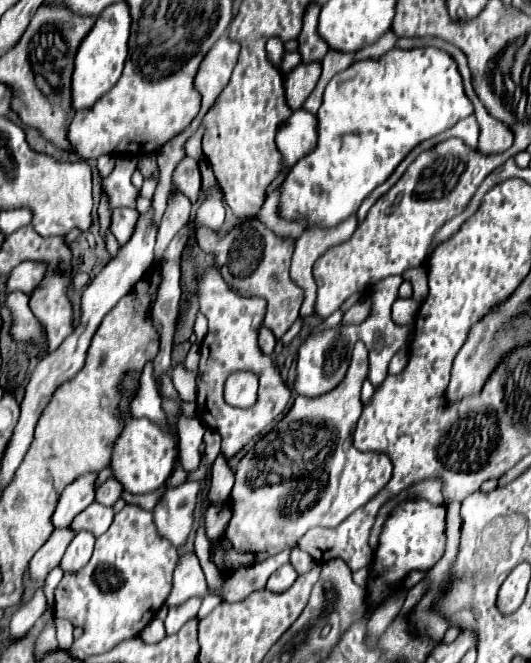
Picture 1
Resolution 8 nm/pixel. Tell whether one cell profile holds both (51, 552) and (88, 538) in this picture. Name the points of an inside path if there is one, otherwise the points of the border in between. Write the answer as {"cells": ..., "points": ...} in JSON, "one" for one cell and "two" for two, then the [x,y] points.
{"cells":"two","points":[[59,565],[75,534]]}

